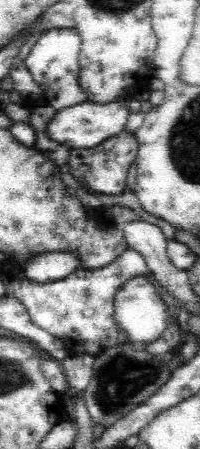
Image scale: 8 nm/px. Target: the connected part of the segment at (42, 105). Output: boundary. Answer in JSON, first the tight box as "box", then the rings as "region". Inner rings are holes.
{"box":[25,29,87,166],"region":[[[53,29],[45,31],[39,40],[32,46],[30,53],[25,58],[25,65],[33,75],[33,80],[40,86],[45,86],[44,92],[27,105],[30,111],[30,125],[35,129],[34,147],[41,154],[47,156],[56,166],[64,165],[70,158],[69,146],[59,144],[46,136],[46,123],[57,114],[58,110],[87,102],[87,95],[79,88],[77,81],[77,70],[79,65],[77,56],[80,52],[81,39],[77,31],[72,29]]]}

